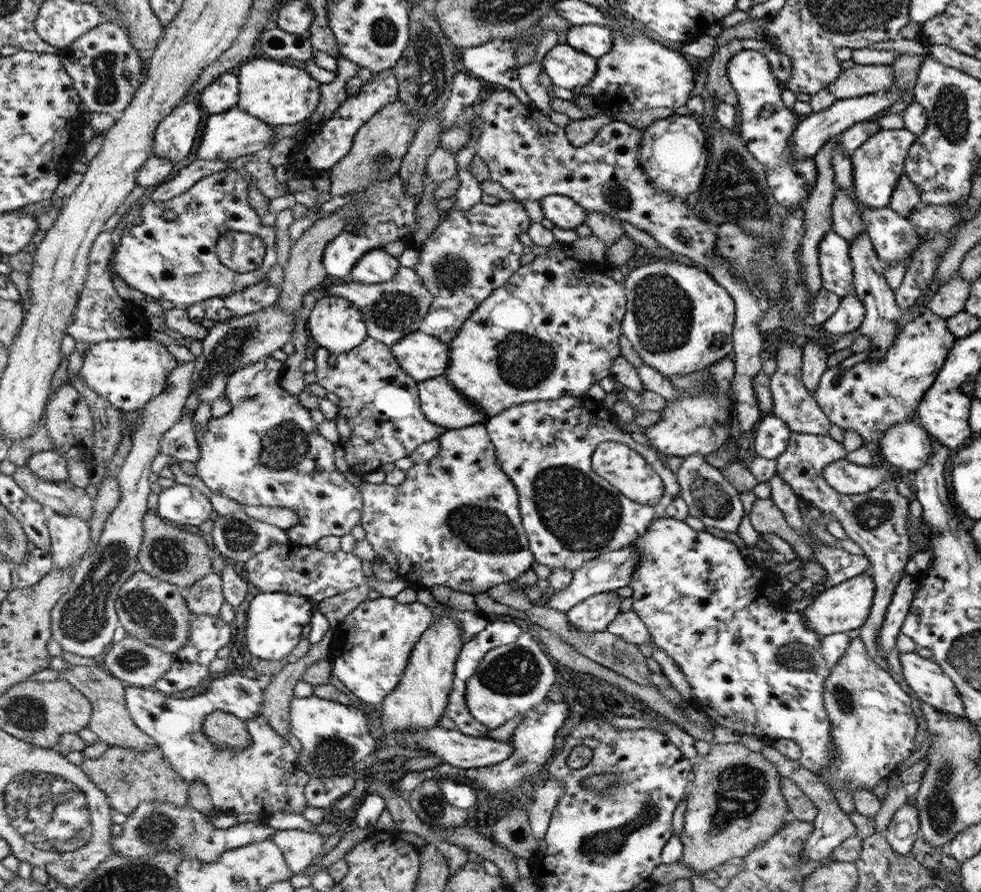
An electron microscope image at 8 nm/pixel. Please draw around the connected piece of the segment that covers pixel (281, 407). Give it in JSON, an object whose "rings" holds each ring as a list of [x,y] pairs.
{"rings":[[[268,355],[266,358],[260,360],[256,364],[248,365],[236,371],[227,384],[226,394],[228,400],[230,400],[232,405],[232,411],[222,418],[211,418],[207,422],[208,426],[204,430],[204,434],[199,443],[199,458],[196,463],[197,465],[197,476],[210,488],[214,494],[220,494],[220,496],[227,496],[236,500],[238,504],[242,506],[276,506],[278,508],[286,508],[296,513],[298,516],[298,522],[287,528],[288,538],[290,542],[297,543],[298,545],[316,545],[316,542],[324,536],[344,536],[345,534],[350,534],[350,530],[354,528],[357,524],[362,522],[363,514],[363,495],[359,491],[359,487],[356,487],[350,483],[343,473],[340,473],[334,465],[334,442],[329,441],[320,432],[316,432],[316,424],[312,422],[308,410],[304,406],[298,404],[298,398],[296,398],[295,393],[290,393],[287,391],[286,387],[282,384],[283,372],[286,370],[286,364],[282,363]]]}

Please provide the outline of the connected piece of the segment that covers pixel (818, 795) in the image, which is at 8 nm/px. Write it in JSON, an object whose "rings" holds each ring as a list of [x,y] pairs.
{"rings":[[[770,742],[761,748],[760,753],[772,765],[778,768],[781,776],[785,776],[786,778],[790,778],[790,780],[794,781],[799,786],[800,790],[802,790],[802,792],[811,799],[818,809],[818,814],[812,822],[814,825],[814,832],[812,836],[808,838],[804,846],[804,852],[802,852],[802,855],[807,857],[807,860],[826,862],[830,859],[830,855],[834,848],[836,848],[841,842],[844,842],[844,840],[846,840],[846,838],[850,838],[850,836],[857,836],[854,823],[850,821],[848,814],[840,808],[840,805],[836,801],[836,797],[831,793],[829,784],[827,784],[821,776],[814,774],[807,768],[804,768],[800,765],[799,761],[788,760],[788,758],[772,747]]]}

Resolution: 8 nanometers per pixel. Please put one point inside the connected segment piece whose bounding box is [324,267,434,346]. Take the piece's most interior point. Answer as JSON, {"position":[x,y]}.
{"position":[393,310]}

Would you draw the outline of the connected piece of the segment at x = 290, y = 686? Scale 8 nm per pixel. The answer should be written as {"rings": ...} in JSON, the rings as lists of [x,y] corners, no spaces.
{"rings":[[[330,629],[318,644],[311,644],[305,658],[290,662],[274,680],[263,690],[260,711],[270,726],[286,739],[290,730],[291,701],[294,699],[294,687],[312,664],[330,655],[331,644],[334,642],[335,630]]]}

